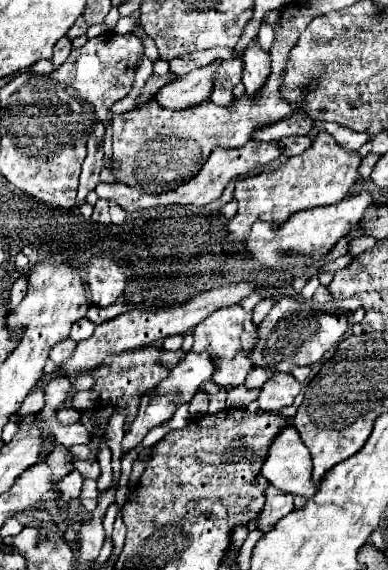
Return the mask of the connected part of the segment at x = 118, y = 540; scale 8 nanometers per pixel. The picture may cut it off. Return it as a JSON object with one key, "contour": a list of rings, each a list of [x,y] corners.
{"contour":[[[117,514],[117,518],[115,518],[115,530],[113,530],[113,546],[117,546],[117,554],[119,554],[121,548],[123,548],[125,532],[127,532],[127,528],[125,528],[125,524],[123,524],[123,520],[121,520],[121,514]]]}

